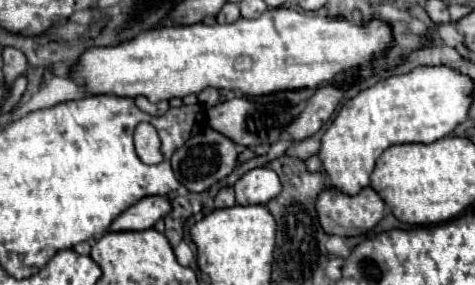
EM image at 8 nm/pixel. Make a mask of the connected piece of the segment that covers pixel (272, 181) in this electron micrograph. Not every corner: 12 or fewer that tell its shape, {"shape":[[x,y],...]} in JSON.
{"shape":[[273,169],[247,171],[235,185],[239,205],[265,205],[279,195]]}

